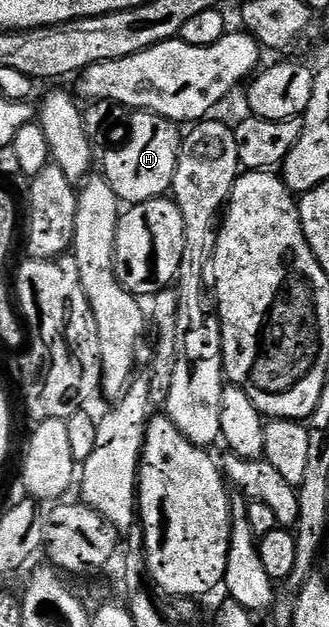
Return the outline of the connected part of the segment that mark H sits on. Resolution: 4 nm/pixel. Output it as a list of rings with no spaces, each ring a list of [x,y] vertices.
[[[135,112],[130,115],[126,142],[102,155],[101,173],[119,197],[120,203],[148,202],[164,197],[171,190],[181,145],[179,130],[180,127],[176,123],[162,118],[160,114]]]

